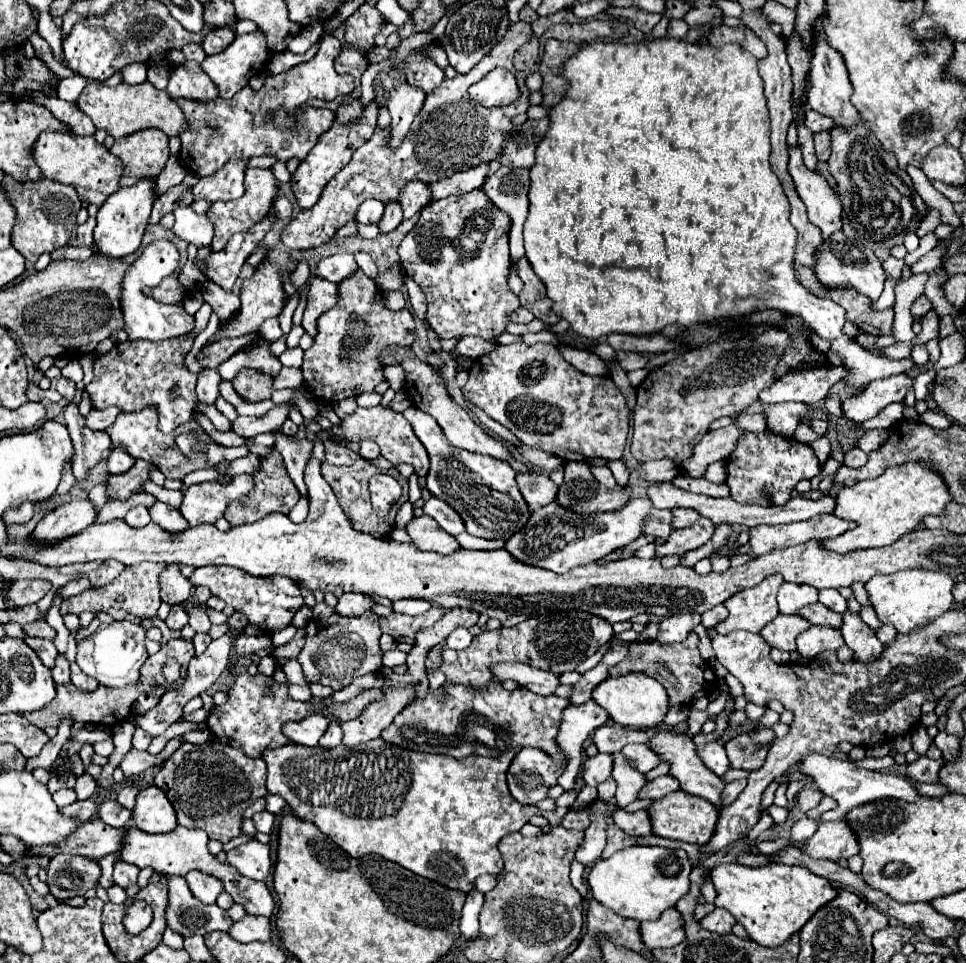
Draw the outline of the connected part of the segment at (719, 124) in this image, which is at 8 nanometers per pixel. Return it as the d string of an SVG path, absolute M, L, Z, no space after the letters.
M662 37L662 39L642 39L640 43L614 43L614 41L590 41L582 49L568 57L560 75L568 81L566 95L558 105L548 113L550 127L544 139L536 149L536 163L530 169L530 213L524 223L524 249L526 257L546 287L548 299L552 301L552 311L564 317L572 329L584 337L598 339L610 333L630 333L630 335L648 335L658 333L662 327L676 323L680 327L694 323L710 323L724 317L738 317L744 313L778 309L786 313L798 313L804 321L816 331L816 335L828 339L832 349L844 357L844 365L850 369L850 375L844 379L850 393L858 393L874 379L892 377L906 373L914 367L914 361L908 359L882 359L864 351L856 341L842 333L844 309L830 299L820 299L810 293L794 273L794 247L796 247L796 229L788 221L788 199L780 189L780 181L770 167L770 119L764 97L764 83L758 75L758 59L752 53L740 49L740 45L700 45L686 43L684 39Z

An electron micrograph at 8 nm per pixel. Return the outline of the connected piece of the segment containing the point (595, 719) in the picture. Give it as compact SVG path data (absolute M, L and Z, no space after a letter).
M588 701L584 705L568 705L564 709L564 721L558 733L558 746L569 760L566 771L562 773L558 785L564 791L572 791L576 787L576 775L582 763L582 745L592 731L606 725L610 721L608 711L598 703Z

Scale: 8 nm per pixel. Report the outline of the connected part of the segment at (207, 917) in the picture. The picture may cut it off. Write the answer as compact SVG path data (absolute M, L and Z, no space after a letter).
M166 875L168 881L168 909L166 927L182 937L206 935L212 931L226 931L232 919L218 905L204 905L196 901L190 893L186 879L176 875Z

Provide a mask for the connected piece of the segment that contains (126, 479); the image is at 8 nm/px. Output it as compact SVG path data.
M136 461L136 465L124 475L110 475L108 495L110 499L128 499L136 491L142 491L142 481L148 481L148 471L154 467L148 461Z

